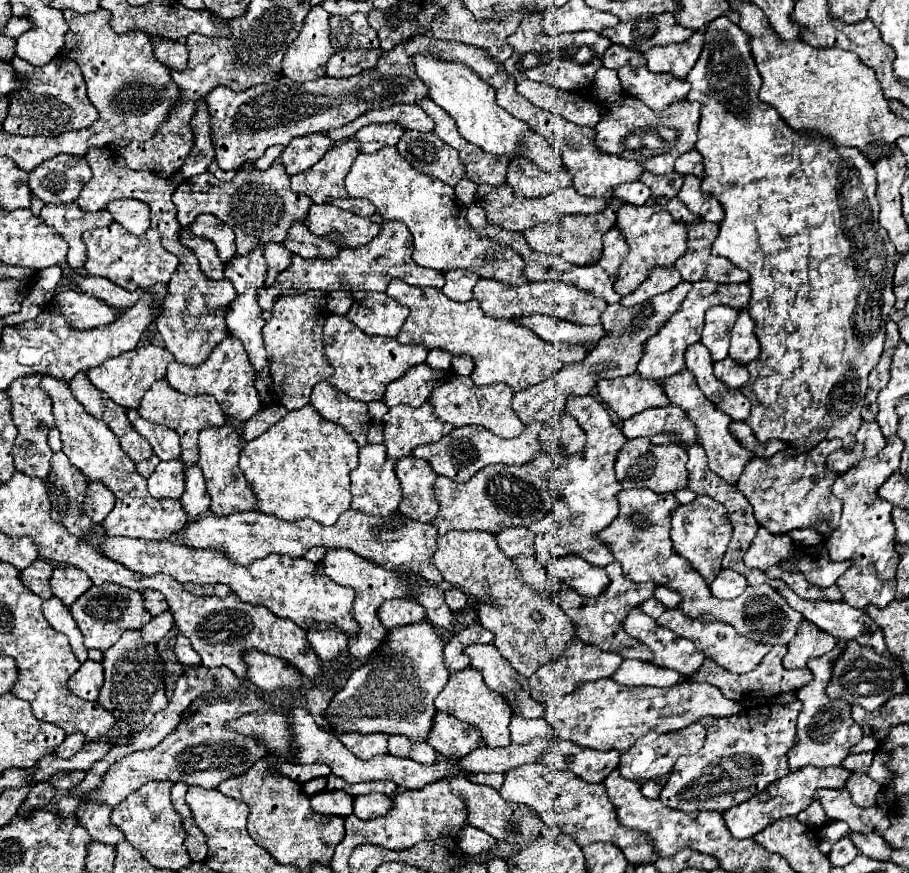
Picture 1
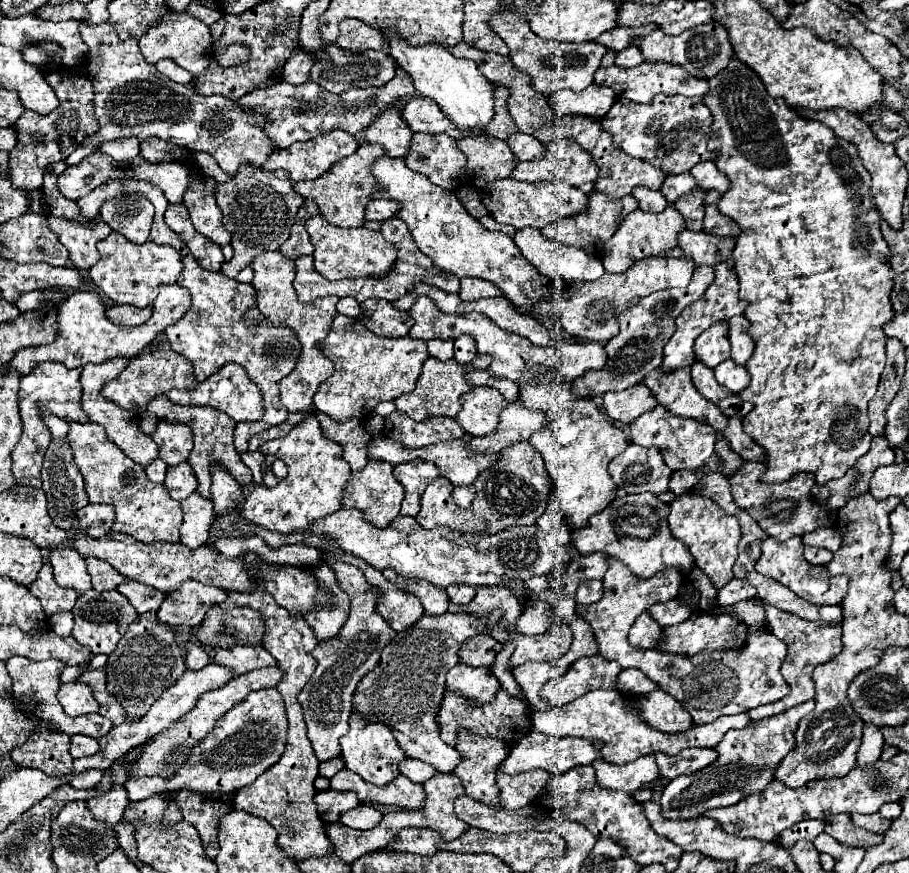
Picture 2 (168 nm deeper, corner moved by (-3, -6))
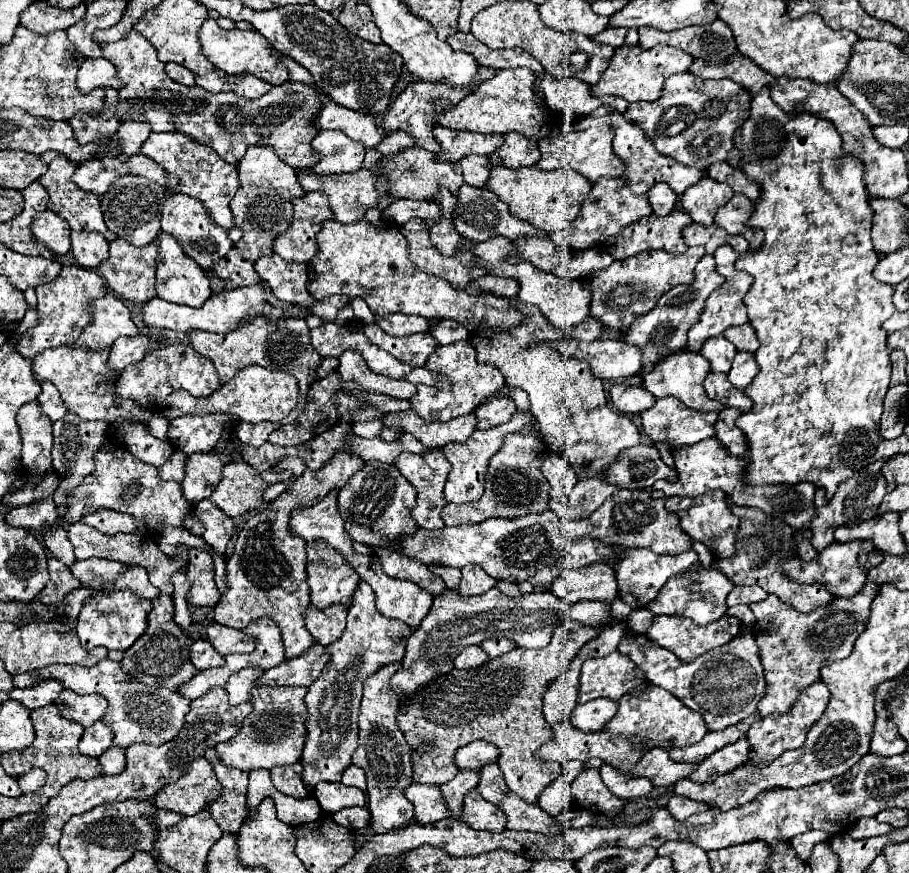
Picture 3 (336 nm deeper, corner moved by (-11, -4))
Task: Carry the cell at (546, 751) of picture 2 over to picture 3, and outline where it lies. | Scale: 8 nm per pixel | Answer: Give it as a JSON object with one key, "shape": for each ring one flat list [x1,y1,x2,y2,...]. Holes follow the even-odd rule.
{"shape":[[643,683,639,689,631,689,631,693,625,693,619,701,619,709,611,721,599,731,599,733,583,733,579,729,567,729,567,723,557,723,553,725,555,741,545,743,539,751,537,757,543,761,557,761,565,763,569,759,579,759,579,761,589,761,591,757,599,757,611,767,615,767,621,773,627,773,635,767,639,757,647,753,647,749,671,749,671,747,689,747,693,743,699,743,703,735,707,733,703,717,683,705,675,695,669,691]]}

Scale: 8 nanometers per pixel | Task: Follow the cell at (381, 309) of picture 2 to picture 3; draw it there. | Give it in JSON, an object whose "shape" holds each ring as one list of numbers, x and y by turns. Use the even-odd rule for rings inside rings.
{"shape":[[393,313,387,319,377,317,377,325,387,333,387,335,413,335,413,333,423,333,429,331,429,321,419,315,403,315,403,313]]}

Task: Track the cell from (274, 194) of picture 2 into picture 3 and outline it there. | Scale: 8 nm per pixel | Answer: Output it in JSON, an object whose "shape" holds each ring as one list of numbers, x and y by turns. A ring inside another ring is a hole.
{"shape":[[259,145,247,149,245,157,239,161,239,181,241,187,237,189,237,195,231,201,231,211,235,217,235,225,243,231,243,237,223,259,215,261,215,267,209,267,223,281,225,291,259,283,259,275,253,269,255,259,273,251,271,247,275,237,279,233,285,233,291,225,293,219,291,199,305,195,305,191,299,185,295,169,283,163,277,157,275,149,271,147]]}

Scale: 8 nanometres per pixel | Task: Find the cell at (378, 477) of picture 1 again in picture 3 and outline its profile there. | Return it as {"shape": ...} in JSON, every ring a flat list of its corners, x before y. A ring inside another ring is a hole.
{"shape":[[365,463,361,471,357,471,347,485,339,491,337,503,339,513,345,521,347,535,363,545,375,545,375,547,391,547,399,551,399,545,403,543,403,537,413,535,417,527,415,519,411,517,411,509,415,507,417,493,413,485,407,483,407,479,397,471,395,465,389,463]]}

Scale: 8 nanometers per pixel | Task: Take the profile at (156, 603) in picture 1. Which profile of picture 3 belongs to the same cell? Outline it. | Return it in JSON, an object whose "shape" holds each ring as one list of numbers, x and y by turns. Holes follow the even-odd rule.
{"shape":[[85,559,75,561,71,571,81,581,81,585,89,585,93,589,131,589,145,599,155,599,159,595,159,589,149,583,147,571,143,567,129,567,107,559]]}

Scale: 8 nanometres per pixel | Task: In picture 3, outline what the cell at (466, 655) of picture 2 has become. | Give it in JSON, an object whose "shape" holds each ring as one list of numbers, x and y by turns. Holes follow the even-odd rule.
{"shape":[[487,639,487,641,483,641,481,643,481,649,489,655,489,657,499,657,499,655,503,655,503,653,507,653,507,651,511,651,511,649,515,649,517,645,515,645,515,641,511,641,511,639]]}

